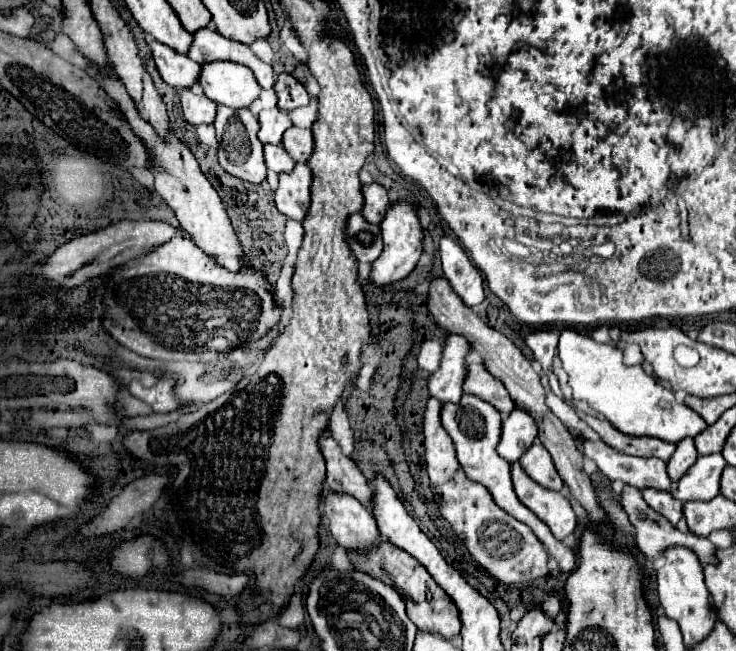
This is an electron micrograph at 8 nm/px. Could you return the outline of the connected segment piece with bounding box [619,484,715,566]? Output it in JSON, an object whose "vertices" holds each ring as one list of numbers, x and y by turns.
{"vertices":[[623,486,623,492,621,492,621,498,619,498,619,504,623,506,623,510,627,512,629,516,629,522,631,526,635,528,635,546,641,554,645,554,648,560,654,557,662,556,663,550,669,546,669,544,681,544,681,546,687,546,691,548,699,558,701,558,701,564,705,566,707,562,711,564,715,558,713,558,713,552,715,552,715,546,707,540,707,538,701,538,701,536,695,536,693,532,679,532,667,518,663,518,661,514,657,514,641,496,641,490,637,490,635,486]]}

